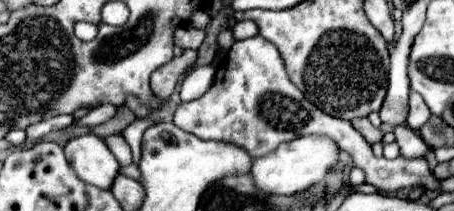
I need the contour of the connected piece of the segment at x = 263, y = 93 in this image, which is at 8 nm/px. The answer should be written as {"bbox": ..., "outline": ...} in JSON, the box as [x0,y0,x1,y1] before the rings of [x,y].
{"bbox":[174,36,438,192],"outline":[[[262,36],[234,42],[232,50],[226,54],[216,72],[214,86],[202,98],[194,102],[182,102],[174,114],[174,124],[204,140],[220,140],[242,146],[254,158],[266,156],[274,152],[278,144],[298,136],[324,134],[332,138],[340,150],[346,150],[352,156],[354,166],[366,172],[366,182],[374,184],[380,192],[396,192],[400,188],[412,186],[438,190],[432,188],[432,184],[438,184],[438,178],[430,172],[426,158],[376,158],[370,144],[366,144],[366,140],[352,128],[350,122],[334,118],[306,102],[302,92],[288,80],[278,48],[274,48],[274,44]]]}

